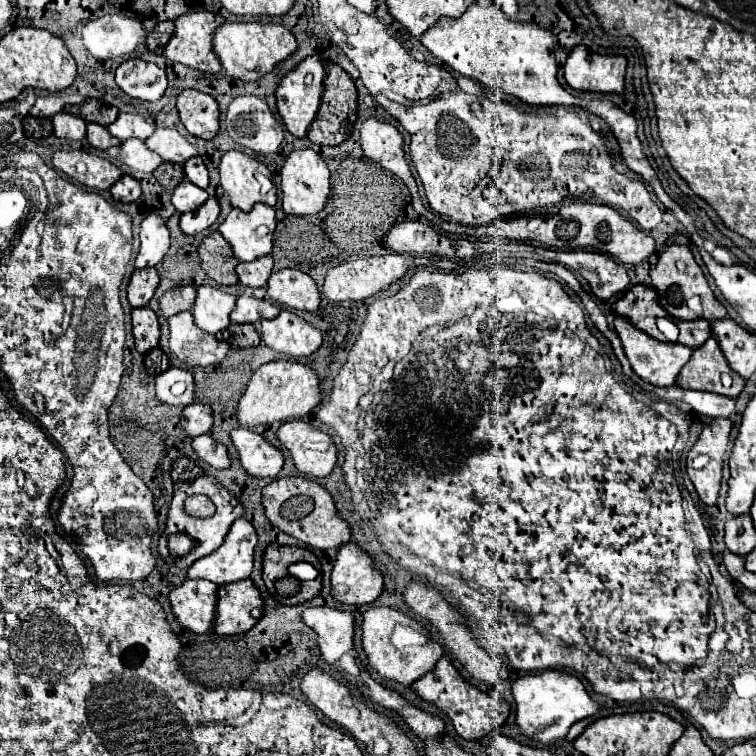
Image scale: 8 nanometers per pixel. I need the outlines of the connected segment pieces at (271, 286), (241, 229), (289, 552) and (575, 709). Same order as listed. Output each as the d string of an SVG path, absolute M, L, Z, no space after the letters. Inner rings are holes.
M291 268L271 274L267 282L267 294L275 302L293 310L317 310L321 302L321 294L313 278Z
M257 204L253 206L251 212L233 208L219 226L221 236L225 236L225 240L233 248L233 254L241 262L267 256L273 246L273 230L275 230L275 210L267 204ZM261 224L271 228L271 232L267 236L257 238L255 228L259 228Z
M277 542L267 544L265 552L263 552L263 582L269 590L273 590L275 580L287 576L287 566L291 562L311 562L313 554L309 550L303 548L291 548L291 546L279 546Z
M545 670L539 674L529 674L511 684L511 694L517 704L517 718L515 726L525 734L527 738L533 738L533 742L539 744L553 744L569 732L569 728L583 718L589 718L597 714L601 708L597 702L593 702L581 684L581 680L573 674L559 672L559 670Z

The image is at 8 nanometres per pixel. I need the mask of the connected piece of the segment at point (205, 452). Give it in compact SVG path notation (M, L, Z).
M203 434L193 438L191 448L195 450L195 454L205 460L209 466L213 468L229 468L229 456L227 456L227 448L223 444L217 444L211 436Z

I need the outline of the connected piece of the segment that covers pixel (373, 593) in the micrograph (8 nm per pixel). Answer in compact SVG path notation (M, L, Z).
M353 542L341 546L331 572L331 598L341 604L371 604L383 590L383 576Z

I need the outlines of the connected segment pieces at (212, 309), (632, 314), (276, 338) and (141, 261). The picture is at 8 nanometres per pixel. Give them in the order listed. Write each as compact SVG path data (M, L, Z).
M199 286L195 306L191 310L195 324L207 334L217 334L229 328L229 314L235 308L235 296L221 292L215 286Z
M641 284L629 288L625 296L615 304L615 310L621 316L627 316L639 330L659 340L659 328L655 324L655 318L663 316L665 312L659 304L659 296L653 286Z
M281 310L273 320L261 320L259 336L271 350L293 358L309 356L321 346L321 332L289 310Z
M149 214L141 222L141 248L135 260L135 268L151 268L161 262L169 250L169 230L157 214Z

